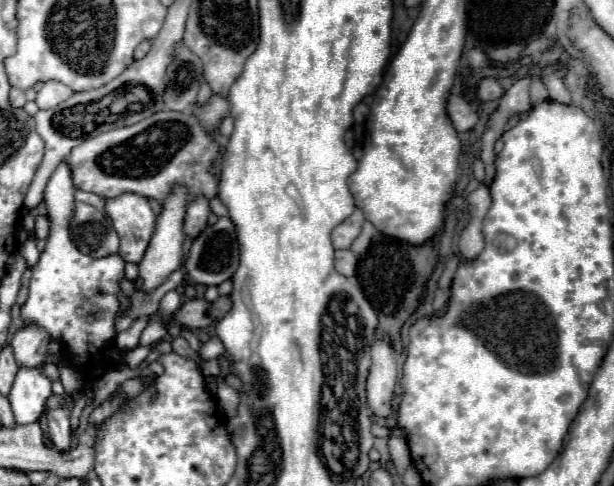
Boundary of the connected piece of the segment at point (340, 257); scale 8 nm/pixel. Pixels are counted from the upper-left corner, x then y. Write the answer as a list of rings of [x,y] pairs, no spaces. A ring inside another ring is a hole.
[[[343,249],[343,251],[335,251],[335,269],[345,275],[345,277],[351,277],[355,275],[355,269],[357,269],[357,255],[351,251],[351,249]]]

